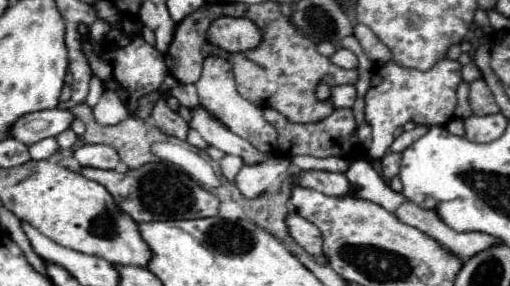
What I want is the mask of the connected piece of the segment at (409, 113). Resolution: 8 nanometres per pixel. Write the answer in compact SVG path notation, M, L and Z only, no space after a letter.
M443 59L429 71L397 67L397 63L389 61L375 73L381 77L381 83L371 83L365 97L365 121L373 129L373 143L367 151L369 159L381 161L393 143L393 131L407 121L417 125L445 125L453 117L457 105L457 85L461 83L459 61Z

